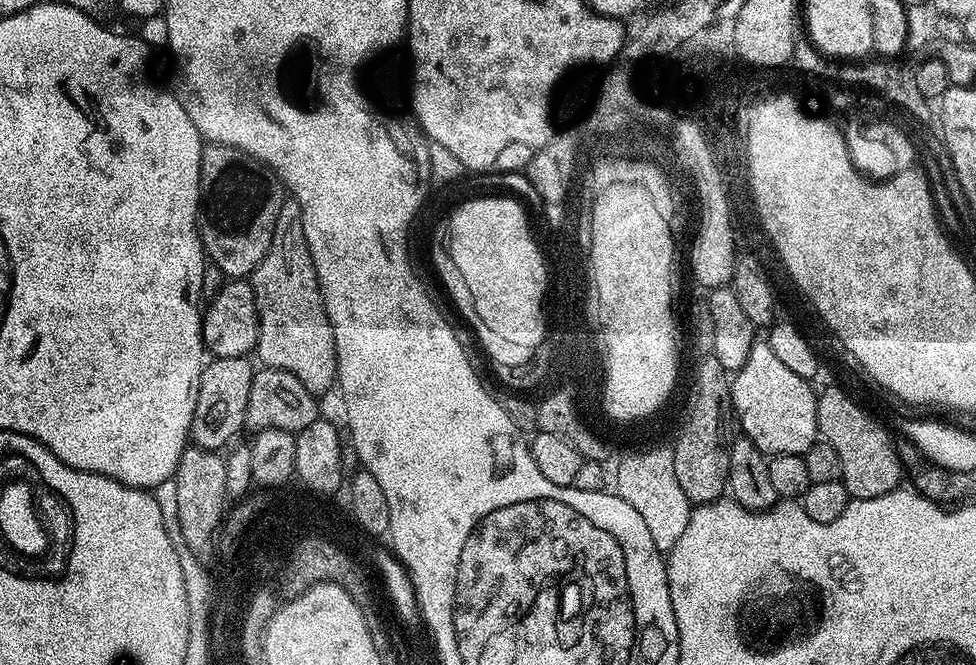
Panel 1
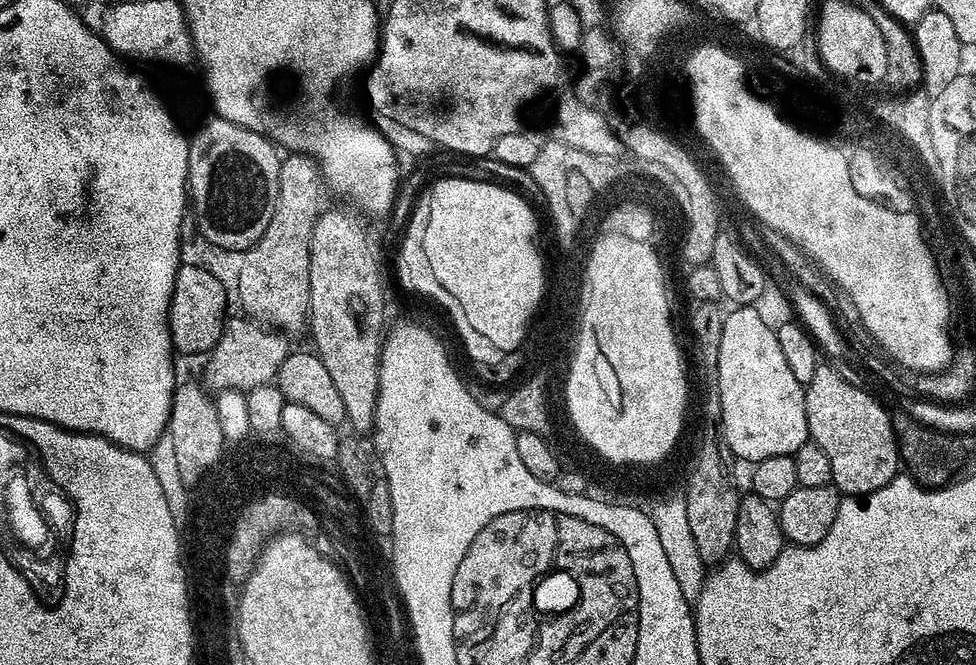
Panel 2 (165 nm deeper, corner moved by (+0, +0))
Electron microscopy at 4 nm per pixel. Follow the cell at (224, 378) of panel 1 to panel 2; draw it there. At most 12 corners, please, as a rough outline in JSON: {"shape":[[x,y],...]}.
{"shape":[[251,318],[227,321],[207,357],[213,393],[275,381],[289,337]]}

